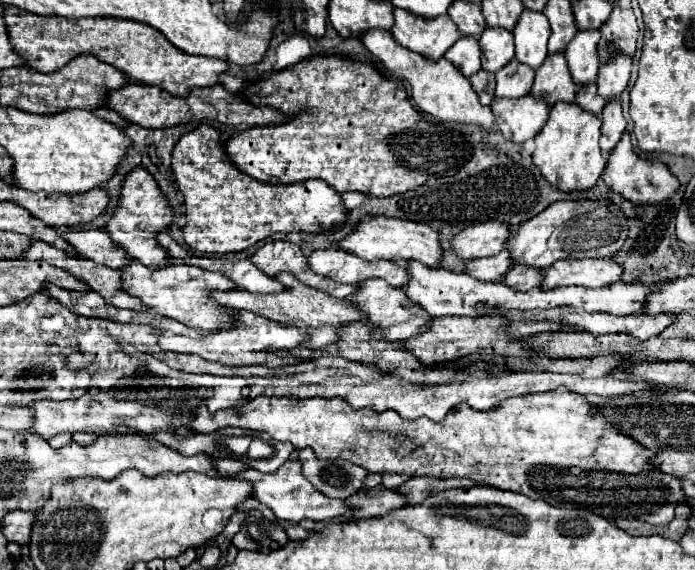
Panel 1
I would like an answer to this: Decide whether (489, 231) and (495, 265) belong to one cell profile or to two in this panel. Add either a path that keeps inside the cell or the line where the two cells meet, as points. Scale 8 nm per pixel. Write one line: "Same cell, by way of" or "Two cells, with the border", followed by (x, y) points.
Two cells, with the border (466, 261), (475, 260), (476, 258), (496, 256), (496, 254), (499, 254), (500, 252), (502, 252), (502, 250), (507, 249)

